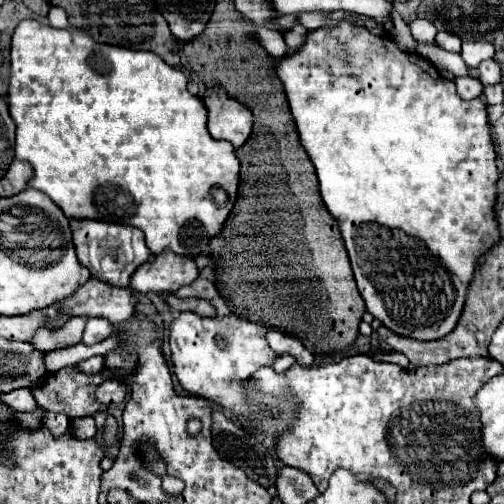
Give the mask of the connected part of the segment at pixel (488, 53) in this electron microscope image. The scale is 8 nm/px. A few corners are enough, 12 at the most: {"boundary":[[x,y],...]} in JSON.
{"boundary":[[487,41],[463,43],[461,57],[467,67],[477,67],[493,57]]}

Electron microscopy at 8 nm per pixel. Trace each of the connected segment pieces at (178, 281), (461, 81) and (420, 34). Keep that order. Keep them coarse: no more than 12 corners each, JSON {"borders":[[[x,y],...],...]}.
{"borders":[[[171,249],[131,277],[137,293],[175,293],[199,269]],[[457,77],[463,99],[481,97],[483,85],[471,77]],[[417,19],[411,27],[419,43],[435,45],[437,29],[429,19]]]}

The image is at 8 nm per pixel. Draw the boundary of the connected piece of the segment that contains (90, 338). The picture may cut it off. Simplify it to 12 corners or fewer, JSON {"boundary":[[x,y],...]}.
{"boundary":[[89,319],[83,343],[105,341],[115,327],[107,319]]}

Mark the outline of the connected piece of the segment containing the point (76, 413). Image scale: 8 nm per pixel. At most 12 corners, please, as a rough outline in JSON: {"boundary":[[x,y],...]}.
{"boundary":[[77,365],[49,373],[31,391],[45,411],[85,417],[107,411],[95,399],[103,375]]}

